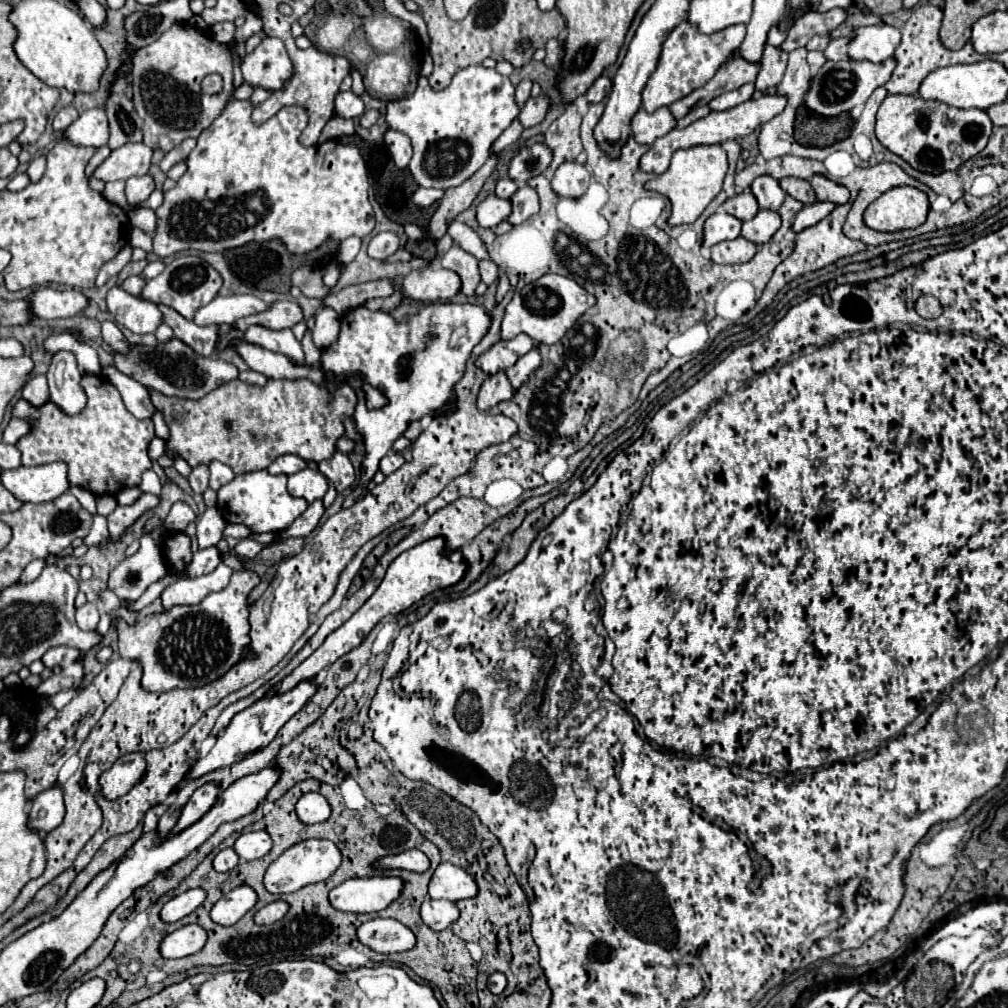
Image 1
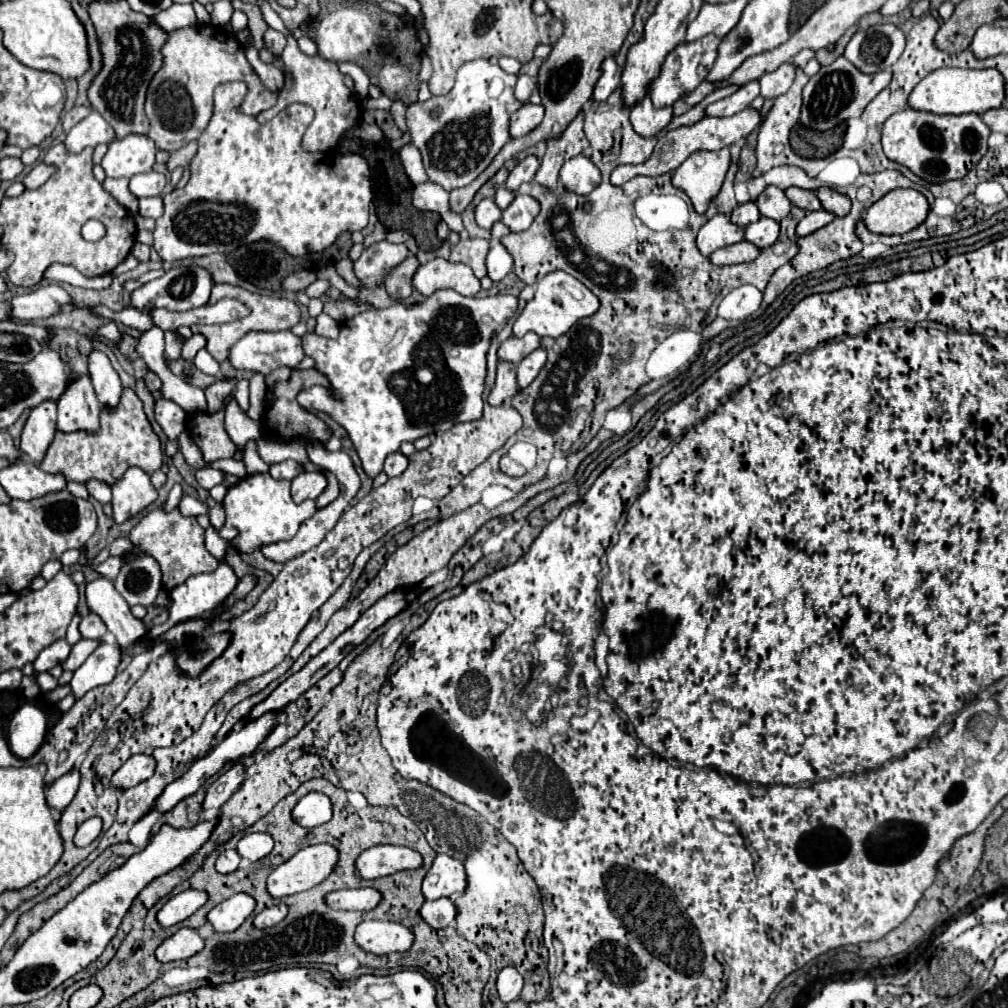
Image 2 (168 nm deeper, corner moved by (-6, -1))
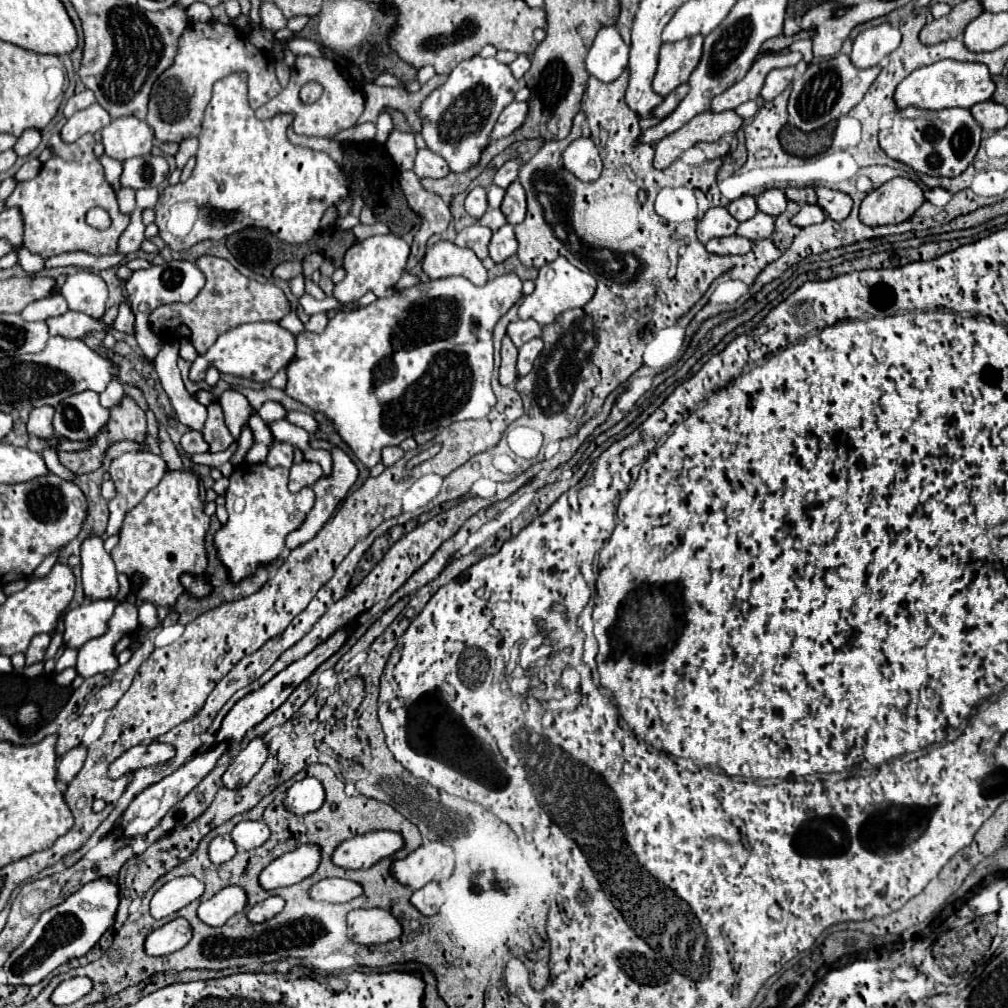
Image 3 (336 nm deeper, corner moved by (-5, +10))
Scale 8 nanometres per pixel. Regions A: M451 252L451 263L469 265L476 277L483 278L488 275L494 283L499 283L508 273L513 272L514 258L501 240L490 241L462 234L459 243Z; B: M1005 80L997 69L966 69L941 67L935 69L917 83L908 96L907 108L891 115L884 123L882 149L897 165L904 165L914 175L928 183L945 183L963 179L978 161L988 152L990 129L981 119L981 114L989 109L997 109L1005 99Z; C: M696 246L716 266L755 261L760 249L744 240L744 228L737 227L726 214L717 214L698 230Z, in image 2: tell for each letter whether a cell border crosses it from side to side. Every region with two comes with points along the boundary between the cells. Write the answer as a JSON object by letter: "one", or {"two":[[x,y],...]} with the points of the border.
{"A":{"two":[[491,241],[485,256],[487,274]]},"B":{"two":[[907,108],[934,112],[936,114],[975,112],[980,115]]},"C":{"two":[[743,240],[717,248],[708,256]]}}

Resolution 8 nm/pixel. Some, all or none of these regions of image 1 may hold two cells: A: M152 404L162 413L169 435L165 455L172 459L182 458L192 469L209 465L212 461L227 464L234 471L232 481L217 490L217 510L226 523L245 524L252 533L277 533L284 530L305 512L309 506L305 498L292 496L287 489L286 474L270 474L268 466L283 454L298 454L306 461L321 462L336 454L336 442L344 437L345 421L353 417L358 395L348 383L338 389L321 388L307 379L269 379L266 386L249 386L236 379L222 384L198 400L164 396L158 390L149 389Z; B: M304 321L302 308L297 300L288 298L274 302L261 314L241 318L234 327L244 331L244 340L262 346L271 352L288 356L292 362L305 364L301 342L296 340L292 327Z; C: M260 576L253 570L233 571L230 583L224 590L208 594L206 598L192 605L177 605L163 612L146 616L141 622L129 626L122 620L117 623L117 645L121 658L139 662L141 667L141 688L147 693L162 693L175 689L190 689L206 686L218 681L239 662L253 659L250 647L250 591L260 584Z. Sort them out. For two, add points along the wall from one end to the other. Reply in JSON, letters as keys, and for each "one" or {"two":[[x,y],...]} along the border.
{"A":{"two":[[266,469],[243,471],[235,475]]},"B":{"two":[[290,329],[287,327],[272,329],[259,323],[253,323],[245,331]]},"C":"one"}

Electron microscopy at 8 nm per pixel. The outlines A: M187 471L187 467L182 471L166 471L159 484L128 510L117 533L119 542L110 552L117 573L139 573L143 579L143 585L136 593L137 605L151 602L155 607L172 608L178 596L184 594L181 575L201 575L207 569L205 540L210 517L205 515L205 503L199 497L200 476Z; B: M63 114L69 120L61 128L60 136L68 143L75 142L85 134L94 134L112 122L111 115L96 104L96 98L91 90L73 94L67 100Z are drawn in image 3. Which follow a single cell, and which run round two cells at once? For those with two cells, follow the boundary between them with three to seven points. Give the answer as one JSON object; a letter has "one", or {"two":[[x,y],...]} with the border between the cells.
{"A":"one","B":{"two":[[95,103],[93,102],[89,106],[78,109],[69,118]]}}

